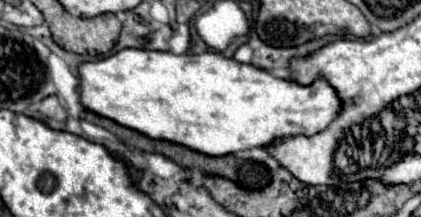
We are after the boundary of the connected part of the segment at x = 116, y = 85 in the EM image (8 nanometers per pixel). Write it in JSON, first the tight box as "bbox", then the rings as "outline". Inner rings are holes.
{"bbox":[80,48,342,156],"outline":[[[136,48],[120,50],[98,62],[80,64],[80,100],[86,110],[106,116],[126,128],[138,130],[154,140],[188,146],[208,156],[226,156],[240,150],[270,146],[280,138],[292,138],[296,134],[318,134],[328,128],[328,124],[340,114],[342,106],[340,96],[324,78],[316,78],[312,84],[300,86],[294,80],[276,78],[264,68],[240,64],[220,52],[178,56],[172,52]]]}

